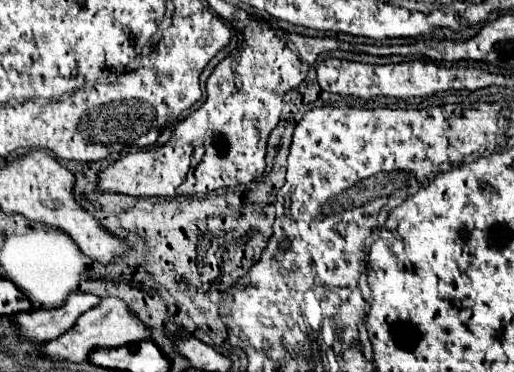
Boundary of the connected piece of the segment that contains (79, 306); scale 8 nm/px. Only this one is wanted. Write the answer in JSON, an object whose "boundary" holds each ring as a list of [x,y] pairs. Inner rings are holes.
{"boundary":[[[74,293],[68,301],[58,309],[42,309],[42,311],[26,311],[16,315],[16,323],[20,327],[20,335],[34,341],[52,341],[62,333],[74,327],[74,321],[98,307],[100,297],[92,293]]]}

